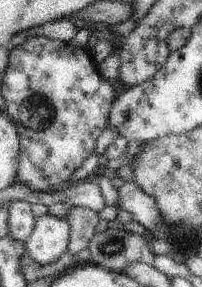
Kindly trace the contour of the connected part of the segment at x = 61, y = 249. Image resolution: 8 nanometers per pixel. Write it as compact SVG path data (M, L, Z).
M50 213L36 218L31 235L25 242L25 256L36 264L54 262L67 251L71 226L69 220Z

